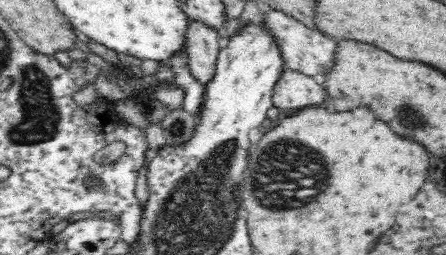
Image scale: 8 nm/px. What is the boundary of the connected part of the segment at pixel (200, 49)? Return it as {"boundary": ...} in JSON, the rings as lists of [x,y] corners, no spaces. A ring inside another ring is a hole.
{"boundary":[[[197,19],[189,22],[188,33],[186,33],[186,45],[184,58],[186,66],[192,77],[198,82],[206,84],[210,81],[216,66],[218,54],[220,53],[220,39],[218,29],[214,29]]]}

